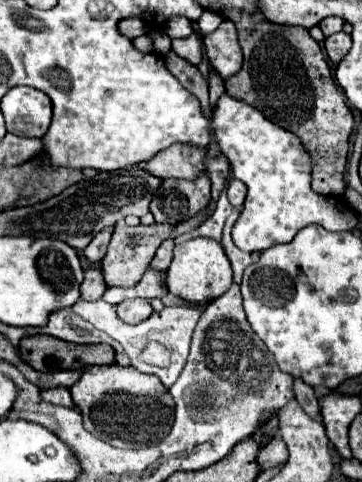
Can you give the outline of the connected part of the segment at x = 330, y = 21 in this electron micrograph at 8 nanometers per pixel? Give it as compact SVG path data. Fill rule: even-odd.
M328 16L318 26L322 28L324 36L332 36L332 34L336 34L336 32L342 30L342 24L344 24L344 20L340 16Z

